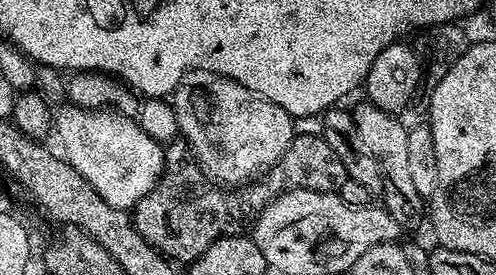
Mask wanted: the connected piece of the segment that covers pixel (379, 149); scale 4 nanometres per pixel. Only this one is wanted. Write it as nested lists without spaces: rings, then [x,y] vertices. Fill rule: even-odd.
[[[361,102],[356,109],[351,109],[354,140],[357,145],[373,160],[376,160],[380,168],[383,180],[382,206],[390,213],[401,226],[412,224],[420,216],[420,211],[425,211],[425,197],[418,194],[418,189],[410,179],[410,162],[406,154],[406,142],[408,141],[408,128],[400,125],[395,115],[391,112],[383,112],[378,106]]]

